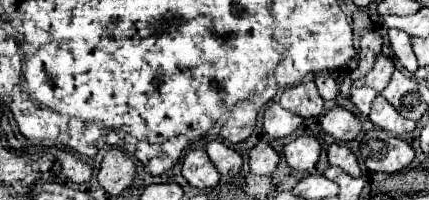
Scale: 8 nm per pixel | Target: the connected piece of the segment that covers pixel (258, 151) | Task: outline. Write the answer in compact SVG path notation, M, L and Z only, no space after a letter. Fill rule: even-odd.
M261 140L251 152L249 152L249 166L255 174L271 174L279 164L279 154L271 144Z

